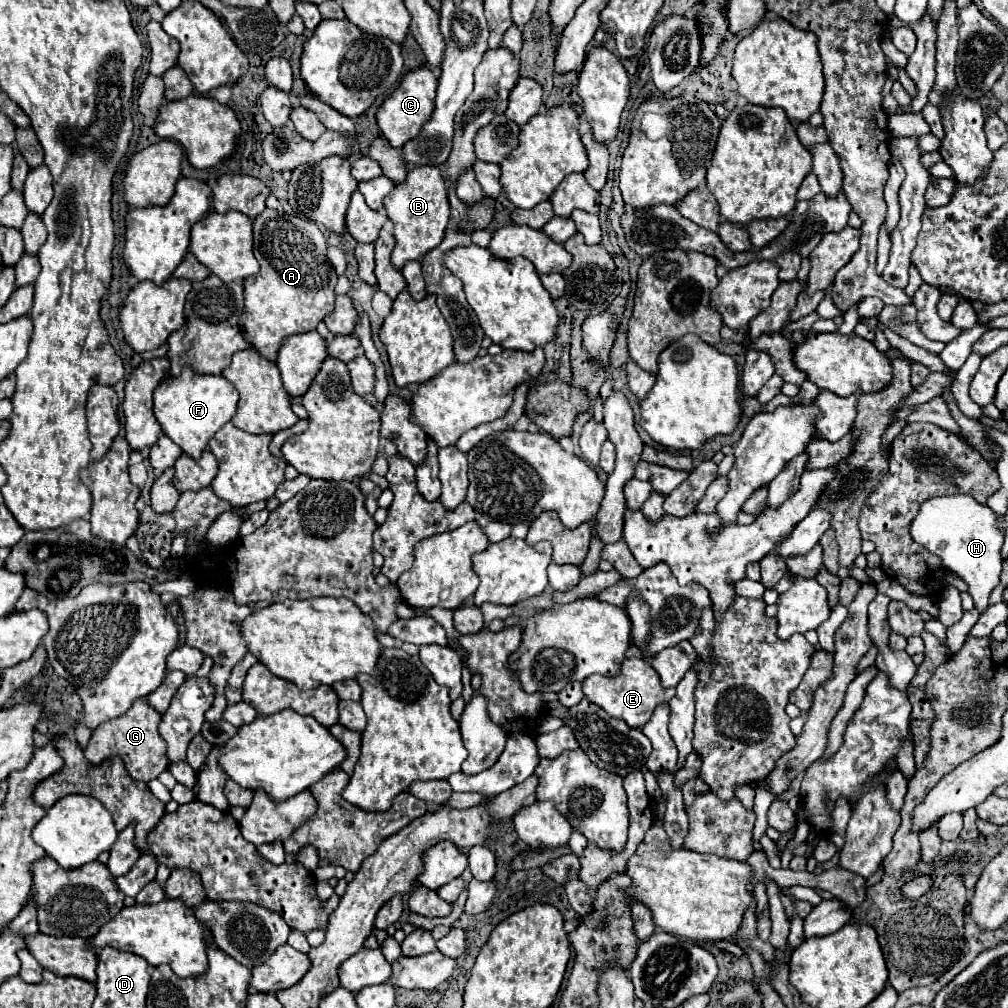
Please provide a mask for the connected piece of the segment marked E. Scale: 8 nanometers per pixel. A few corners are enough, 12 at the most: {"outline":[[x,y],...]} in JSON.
{"outline":[[642,658],[616,676],[594,674],[582,692],[638,728],[674,696]]}

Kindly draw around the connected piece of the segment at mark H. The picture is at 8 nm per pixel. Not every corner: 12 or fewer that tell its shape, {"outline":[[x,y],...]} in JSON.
{"outline":[[968,494],[926,500],[910,536],[984,612],[1000,582],[998,516]]}

